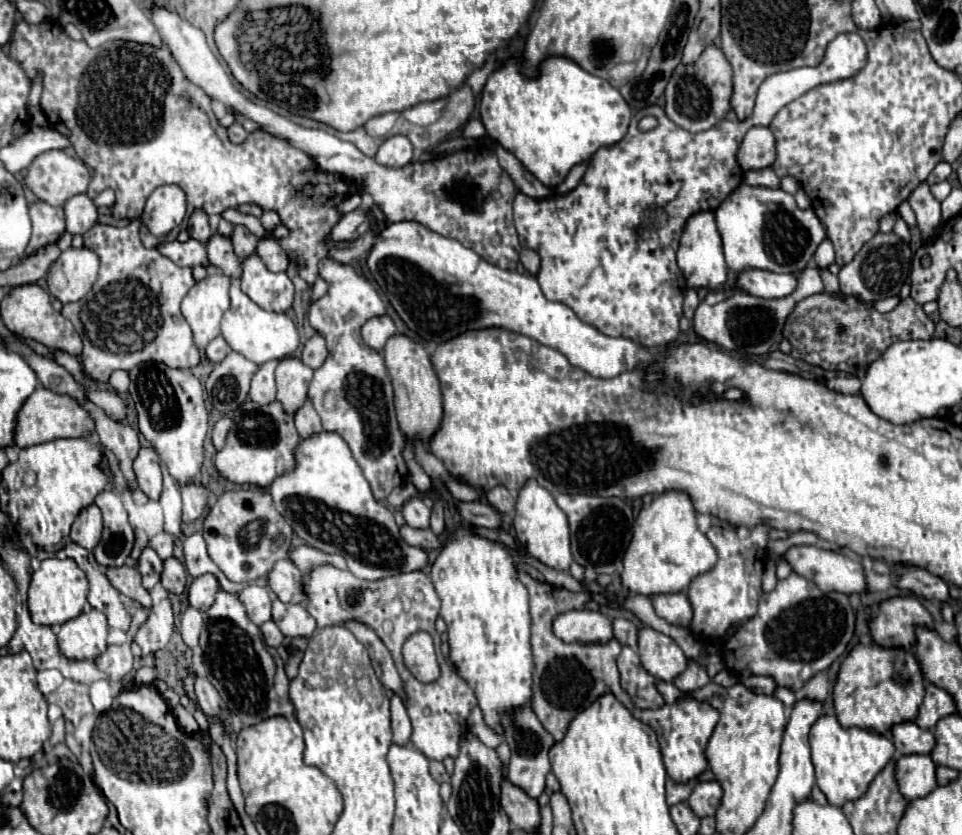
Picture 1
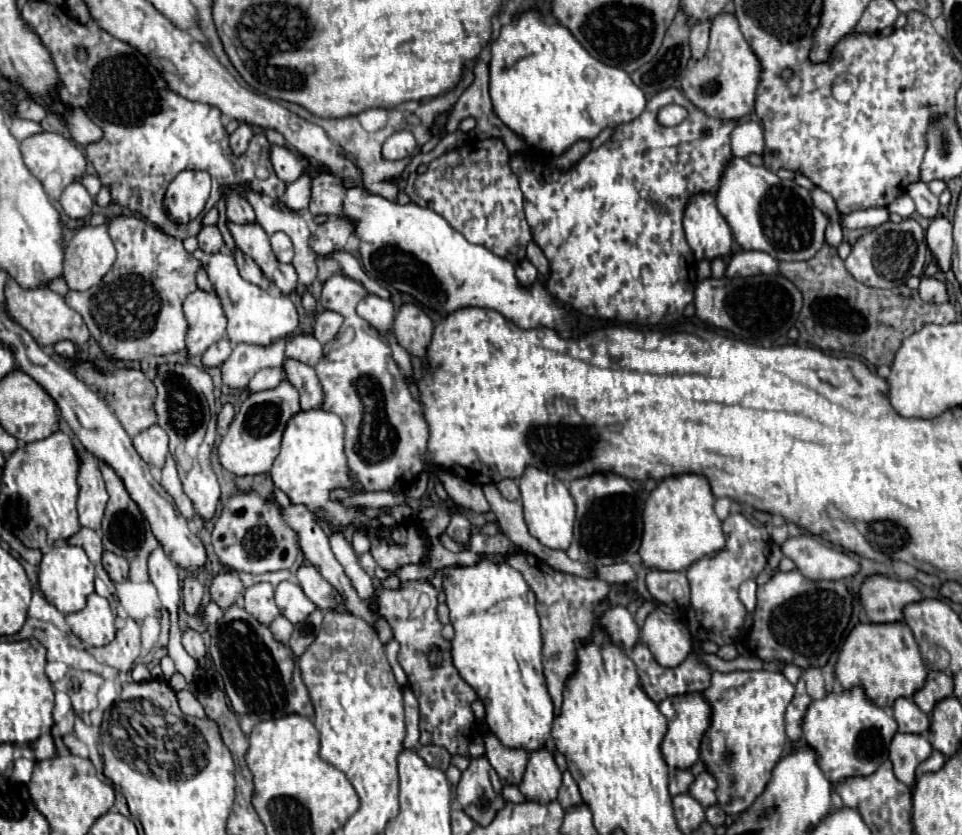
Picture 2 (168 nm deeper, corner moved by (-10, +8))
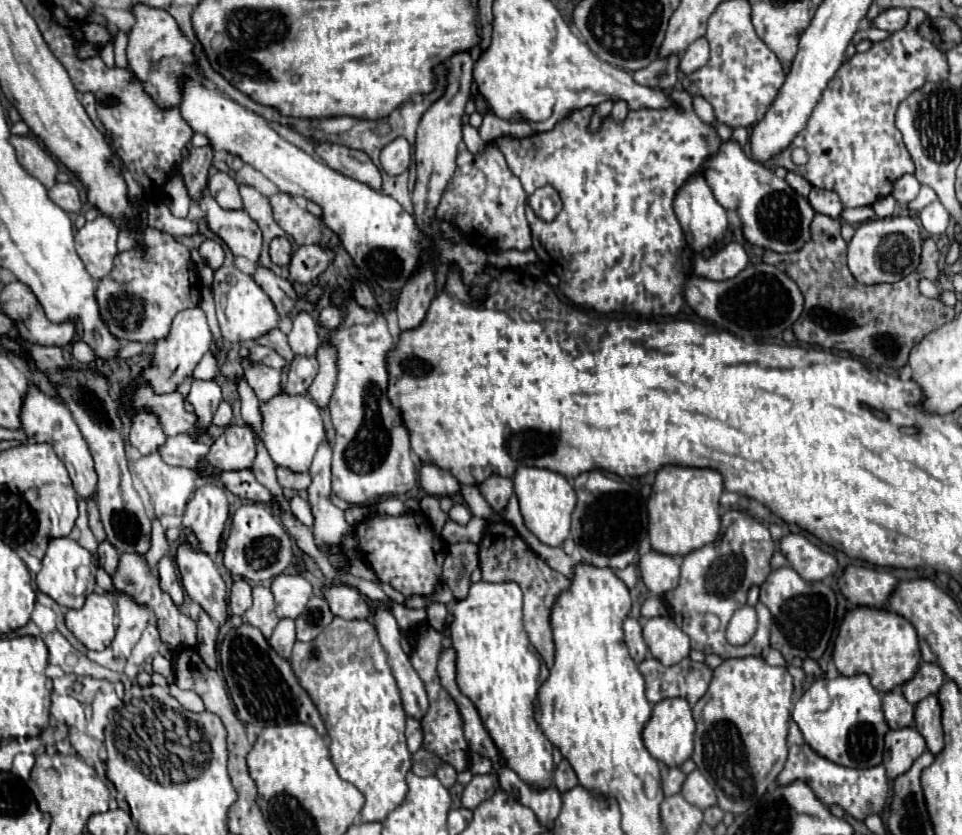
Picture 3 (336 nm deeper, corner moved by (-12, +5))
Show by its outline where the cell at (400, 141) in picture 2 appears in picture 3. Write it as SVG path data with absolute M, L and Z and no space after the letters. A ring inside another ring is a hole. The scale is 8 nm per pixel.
M397 137L387 147L383 147L381 167L387 175L399 175L407 171L409 163L411 163L411 145L405 137Z

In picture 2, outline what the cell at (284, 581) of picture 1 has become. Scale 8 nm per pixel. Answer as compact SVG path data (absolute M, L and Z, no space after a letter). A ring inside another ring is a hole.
M301 566L297 570L297 580L305 590L305 596L319 606L321 610L333 610L341 606L341 596L335 592L335 588L319 574L315 566Z

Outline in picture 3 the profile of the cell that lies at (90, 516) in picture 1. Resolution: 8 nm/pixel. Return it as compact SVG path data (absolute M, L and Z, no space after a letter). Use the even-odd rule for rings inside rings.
M29 383L29 391L27 397L23 401L23 409L21 409L21 423L23 423L23 431L29 437L35 437L37 443L49 443L53 445L57 457L65 463L69 477L73 481L73 487L77 491L77 499L89 501L95 499L97 495L97 473L93 467L93 457L89 453L89 447L75 423L75 419L71 417L71 411L61 405L57 399L51 399L49 395L45 395L43 391L39 391L33 383Z

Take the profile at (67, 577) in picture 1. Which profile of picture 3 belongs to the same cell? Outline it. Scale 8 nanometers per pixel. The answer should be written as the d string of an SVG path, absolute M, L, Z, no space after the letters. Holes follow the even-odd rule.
M69 537L51 539L47 553L43 557L43 567L37 573L37 587L45 595L49 595L53 601L57 601L65 609L81 609L87 595L95 591L95 567L91 563L91 555L87 549L83 549L77 541Z

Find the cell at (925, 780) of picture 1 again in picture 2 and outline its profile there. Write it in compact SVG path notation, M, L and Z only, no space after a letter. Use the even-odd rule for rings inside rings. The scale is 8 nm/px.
M895 734L889 746L889 760L895 776L907 784L915 784L915 768L931 754L931 744L923 734Z

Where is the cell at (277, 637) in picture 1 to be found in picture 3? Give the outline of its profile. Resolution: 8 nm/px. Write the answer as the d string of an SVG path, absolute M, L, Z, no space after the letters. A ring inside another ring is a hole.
M281 619L277 627L273 629L273 635L269 637L269 645L285 659L291 657L291 649L295 643L295 621L293 619Z

